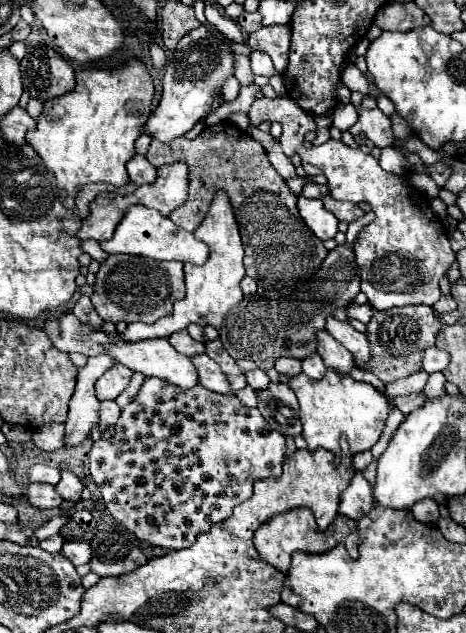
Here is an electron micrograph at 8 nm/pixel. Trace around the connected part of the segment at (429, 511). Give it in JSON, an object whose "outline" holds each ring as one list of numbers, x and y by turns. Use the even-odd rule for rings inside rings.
{"outline":[[426,497,424,501,418,501,416,505,412,505,412,515,420,521,420,523,428,523,428,525,436,525,438,523,438,505,434,499]]}

